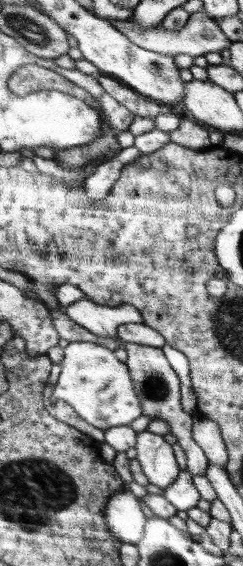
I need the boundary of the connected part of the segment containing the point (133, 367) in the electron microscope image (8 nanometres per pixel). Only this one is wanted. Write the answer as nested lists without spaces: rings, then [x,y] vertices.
[[[127,342],[123,345],[127,351],[127,368],[133,381],[135,394],[141,403],[144,414],[157,420],[161,418],[169,425],[169,432],[177,439],[177,445],[183,449],[186,455],[186,470],[195,476],[205,476],[209,462],[203,450],[192,438],[193,415],[183,410],[180,401],[180,380],[177,373],[172,369],[170,362],[166,359],[164,352],[157,346]]]

